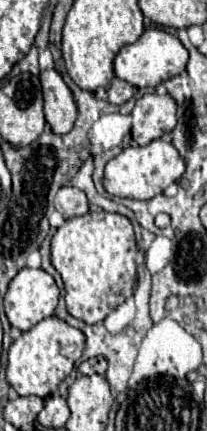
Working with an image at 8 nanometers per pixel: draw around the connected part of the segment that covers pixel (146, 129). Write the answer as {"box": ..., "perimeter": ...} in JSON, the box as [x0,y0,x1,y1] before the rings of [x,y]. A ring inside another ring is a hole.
{"box":[132,95,176,145],"perimeter":[[[144,95],[132,109],[132,139],[138,145],[148,145],[152,139],[162,137],[176,125],[176,103],[170,95]]]}

